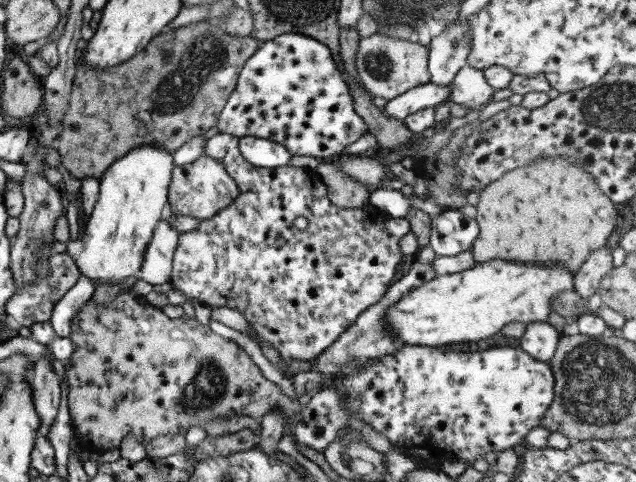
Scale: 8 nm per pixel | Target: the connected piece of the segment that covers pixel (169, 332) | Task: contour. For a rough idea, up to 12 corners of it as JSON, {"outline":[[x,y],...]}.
{"outline":[[118,291],[70,319],[78,447],[296,400],[195,318]]}

